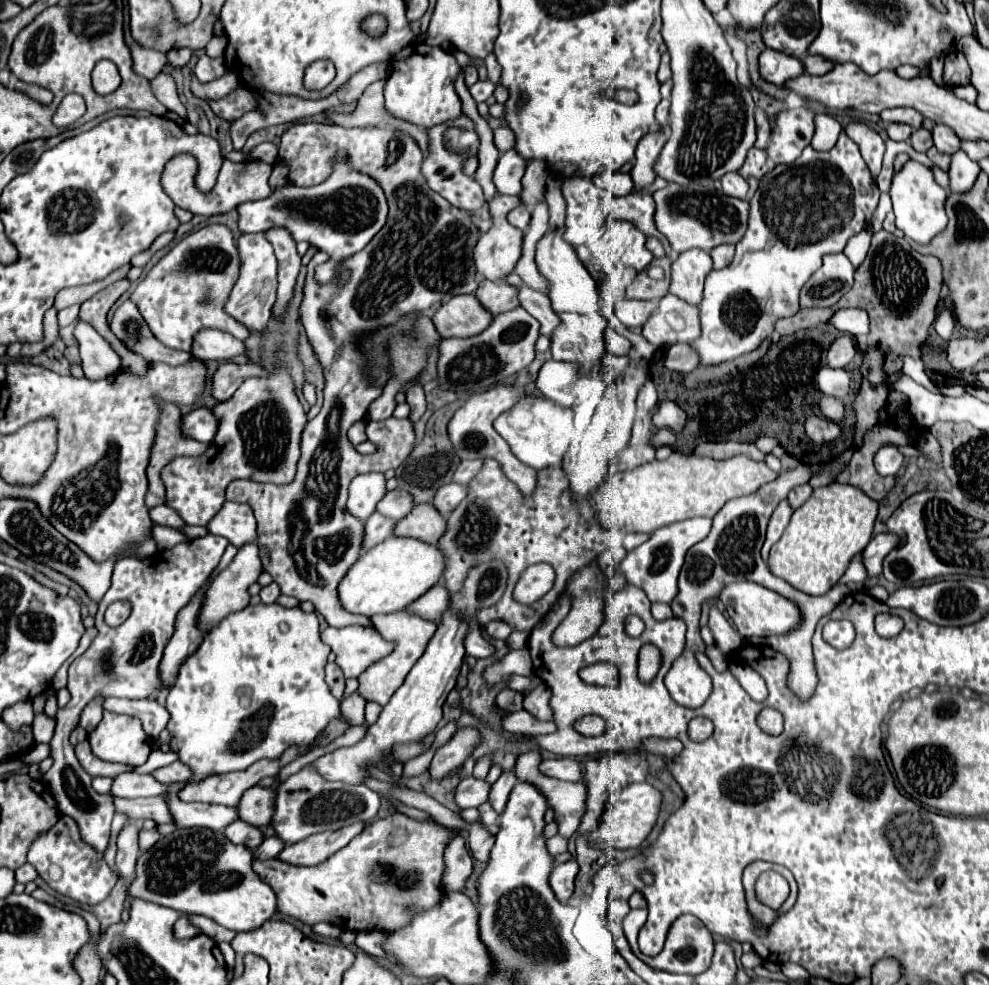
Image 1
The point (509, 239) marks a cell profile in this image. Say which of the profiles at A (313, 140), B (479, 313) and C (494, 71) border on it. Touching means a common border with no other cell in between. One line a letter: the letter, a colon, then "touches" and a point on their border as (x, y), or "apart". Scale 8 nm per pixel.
A: touches (473, 257)
B: apart
C: apart

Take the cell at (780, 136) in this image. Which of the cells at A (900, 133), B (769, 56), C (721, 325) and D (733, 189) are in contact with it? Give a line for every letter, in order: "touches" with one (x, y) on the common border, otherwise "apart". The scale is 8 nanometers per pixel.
A: apart
B: apart
C: touches (794, 161)
D: apart

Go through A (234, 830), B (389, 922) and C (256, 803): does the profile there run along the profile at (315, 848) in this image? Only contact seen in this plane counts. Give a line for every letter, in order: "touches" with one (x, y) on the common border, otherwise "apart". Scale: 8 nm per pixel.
A: apart
B: touches (323, 860)
C: apart

